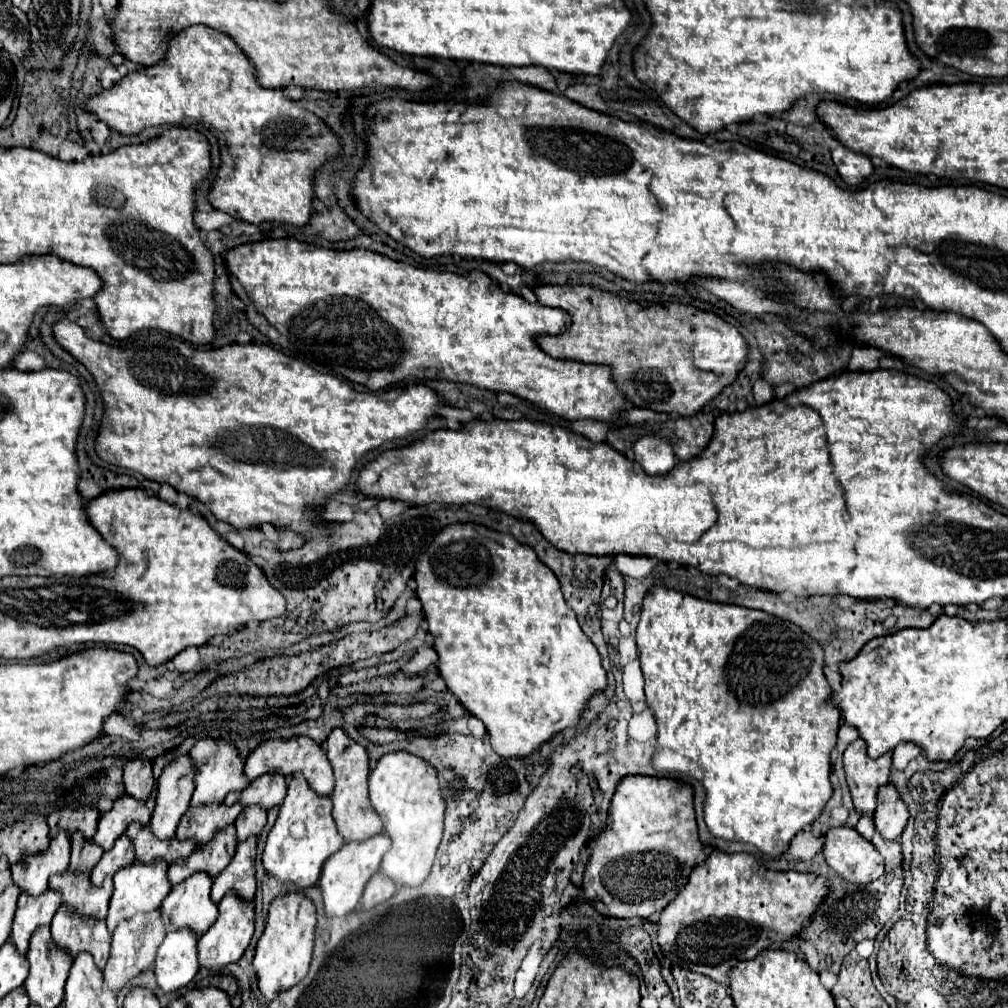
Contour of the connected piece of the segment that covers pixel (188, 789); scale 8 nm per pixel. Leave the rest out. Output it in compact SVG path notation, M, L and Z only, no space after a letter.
M189 756L173 760L159 778L155 810L151 814L149 828L159 840L169 840L175 836L181 816L189 808L189 798L193 794L193 764Z

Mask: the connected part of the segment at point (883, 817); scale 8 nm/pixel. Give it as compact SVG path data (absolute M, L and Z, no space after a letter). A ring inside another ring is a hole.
M893 784L881 786L877 792L877 810L873 816L877 832L885 840L895 840L907 826L907 806L901 802Z

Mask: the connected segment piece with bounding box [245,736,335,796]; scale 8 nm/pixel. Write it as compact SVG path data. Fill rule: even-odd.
M299 736L293 740L267 740L261 746L257 746L245 760L247 782L253 782L261 774L267 774L267 772L275 772L275 774L283 774L283 776L291 776L291 774L301 772L311 782L311 788L317 796L329 796L333 792L333 786L335 786L333 770L327 762L327 756L323 754L321 746L315 744L307 736Z

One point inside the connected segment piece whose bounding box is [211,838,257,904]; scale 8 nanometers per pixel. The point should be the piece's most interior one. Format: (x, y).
(240, 876)

